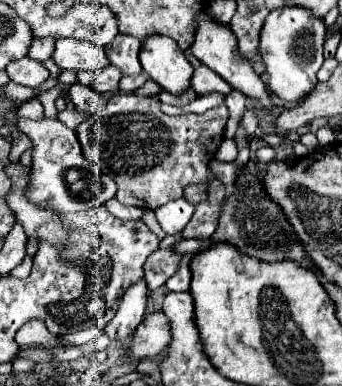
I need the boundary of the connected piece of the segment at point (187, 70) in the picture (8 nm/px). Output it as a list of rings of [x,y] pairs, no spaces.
[[[146,36],[146,40],[142,40],[140,64],[166,92],[180,94],[190,86],[194,68],[178,44],[168,36]]]

